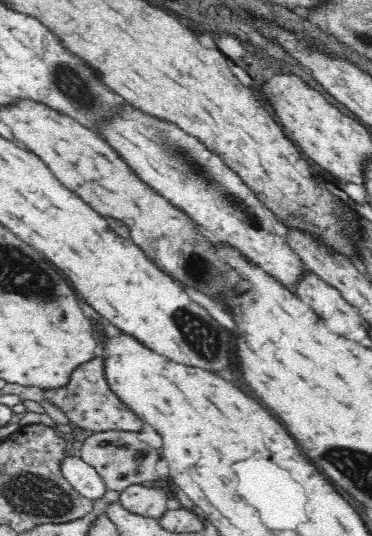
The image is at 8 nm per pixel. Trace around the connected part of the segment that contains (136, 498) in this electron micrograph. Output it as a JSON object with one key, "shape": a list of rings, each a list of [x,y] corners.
{"shape":[[[150,484],[132,485],[122,490],[119,502],[132,513],[157,520],[168,510],[168,495],[163,490],[152,488]]]}

